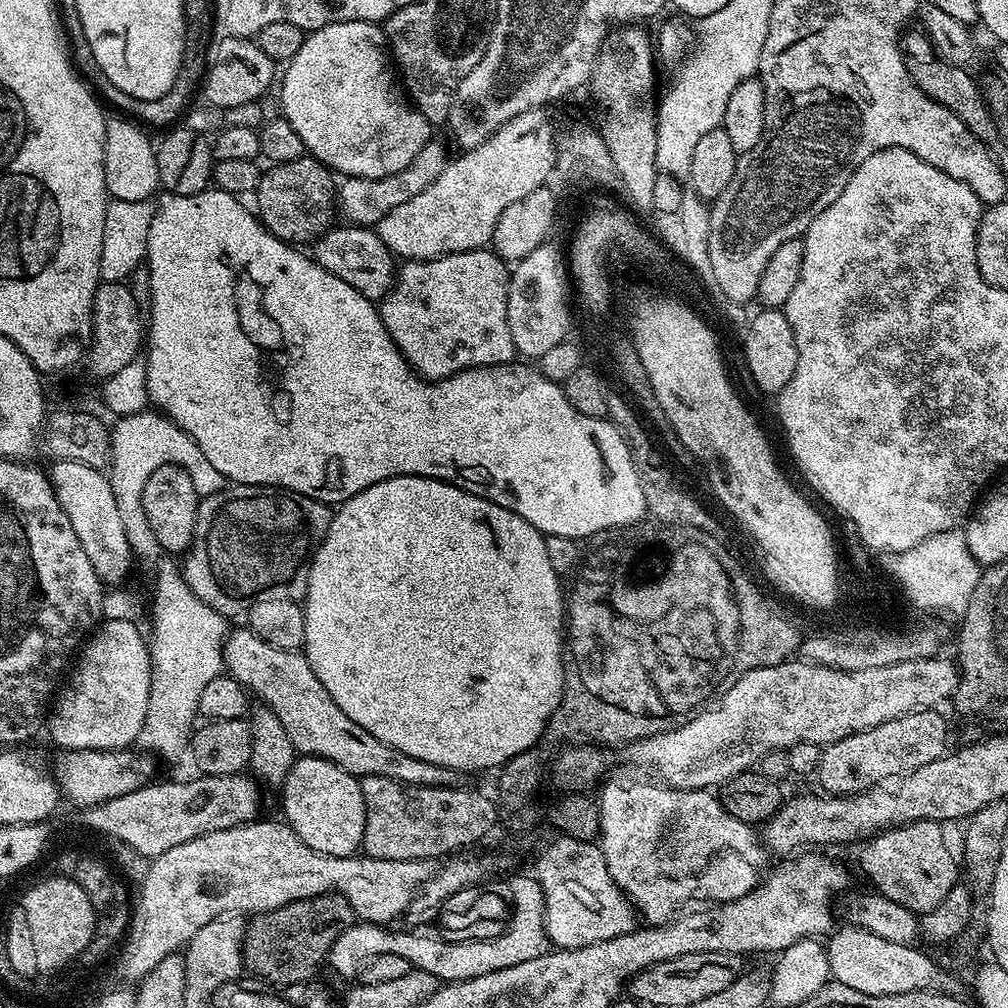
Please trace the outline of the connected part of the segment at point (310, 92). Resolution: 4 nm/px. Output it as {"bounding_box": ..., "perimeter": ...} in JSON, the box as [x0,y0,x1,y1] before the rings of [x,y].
{"bounding_box":[278,20,433,178],"perimeter":[[[367,20],[338,22],[320,28],[317,32],[309,32],[302,42],[302,50],[298,50],[298,54],[294,54],[294,58],[287,61],[285,68],[288,69],[284,72],[284,85],[281,86],[280,92],[278,91],[278,108],[283,119],[288,120],[290,126],[294,126],[295,132],[298,133],[298,138],[302,138],[307,155],[315,156],[326,167],[332,169],[333,173],[339,174],[341,177],[386,178],[398,174],[398,170],[406,170],[406,166],[410,166],[410,162],[414,162],[414,154],[418,154],[418,150],[422,150],[422,146],[426,146],[433,135],[433,125],[429,124],[428,119],[410,103],[409,97],[398,79],[398,72],[390,55],[388,37],[385,36],[383,27],[379,23]]]}

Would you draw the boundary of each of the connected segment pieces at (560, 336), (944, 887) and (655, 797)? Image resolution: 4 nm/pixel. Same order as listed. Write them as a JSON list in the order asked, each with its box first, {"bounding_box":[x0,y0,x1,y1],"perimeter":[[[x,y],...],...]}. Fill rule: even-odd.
[{"bounding_box":[506,242,570,358],"perimeter":[[[545,242],[534,254],[515,261],[508,278],[506,318],[510,322],[510,338],[514,338],[517,353],[524,358],[538,358],[550,350],[550,346],[565,343],[568,332],[568,294],[570,298],[570,276],[566,271],[566,260],[562,252]]]},{"bounding_box":[851,820,958,913],"perimeter":[[[915,820],[883,829],[859,841],[851,849],[852,860],[879,895],[906,906],[914,913],[929,912],[958,883],[958,860],[952,857],[948,840],[940,828],[943,827],[935,820]]]},{"bounding_box":[598,776,770,925],"perimeter":[[[620,776],[617,780],[610,781],[609,784],[601,790],[600,800],[598,799],[598,813],[600,815],[598,843],[600,853],[604,855],[604,861],[610,870],[610,878],[614,878],[616,885],[619,886],[624,892],[624,895],[631,900],[632,907],[636,909],[639,919],[647,922],[649,925],[666,924],[685,907],[683,904],[686,903],[687,900],[700,900],[696,902],[737,900],[738,898],[742,898],[746,892],[754,890],[757,884],[760,883],[762,873],[765,871],[764,863],[770,859],[769,853],[766,851],[757,829],[751,824],[734,818],[734,814],[730,814],[725,810],[725,808],[721,806],[719,799],[717,799],[711,791],[702,788],[670,788],[667,784],[653,782],[651,779],[648,780],[631,780],[628,776]]]}]

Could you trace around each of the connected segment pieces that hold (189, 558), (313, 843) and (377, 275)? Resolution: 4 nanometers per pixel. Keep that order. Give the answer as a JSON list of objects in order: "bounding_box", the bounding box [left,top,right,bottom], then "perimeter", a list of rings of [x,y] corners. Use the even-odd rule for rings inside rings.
[{"bounding_box":[182,483,333,618],"perimeter":[[[229,483],[218,494],[203,497],[198,509],[192,545],[182,560],[182,571],[190,590],[214,610],[232,618],[235,612],[247,613],[254,602],[280,595],[282,598],[303,601],[308,592],[308,564],[306,561],[324,541],[332,521],[333,509],[321,500],[306,498],[283,488],[268,488],[265,484]]]},{"bounding_box":[282,756,366,856],"perimeter":[[[300,756],[293,762],[282,785],[284,792],[284,816],[288,827],[310,846],[310,850],[318,850],[318,854],[334,854],[335,856],[354,856],[361,851],[366,830],[366,802],[362,798],[362,786],[359,779],[342,770],[342,766],[334,766],[334,762],[323,760],[317,756]]]},{"bounding_box":[310,226,398,302],"perimeter":[[[333,226],[319,236],[311,245],[310,255],[334,278],[350,282],[354,290],[361,292],[367,300],[379,302],[392,291],[398,271],[397,261],[392,252],[382,242],[380,235],[368,226]]]}]

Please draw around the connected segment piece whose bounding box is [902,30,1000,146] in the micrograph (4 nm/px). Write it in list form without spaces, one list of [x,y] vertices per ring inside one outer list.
[[[908,30],[903,33],[902,51],[906,70],[912,81],[918,86],[918,90],[922,90],[930,98],[934,98],[934,102],[938,102],[949,108],[954,114],[958,114],[958,118],[962,118],[962,122],[966,122],[968,129],[984,144],[995,145],[995,140],[1000,136],[999,130],[996,129],[997,117],[989,107],[982,88],[980,90],[979,86],[972,81],[972,76],[968,73],[969,69],[945,61],[936,52],[935,46],[924,32],[920,30],[916,30],[916,32]]]

